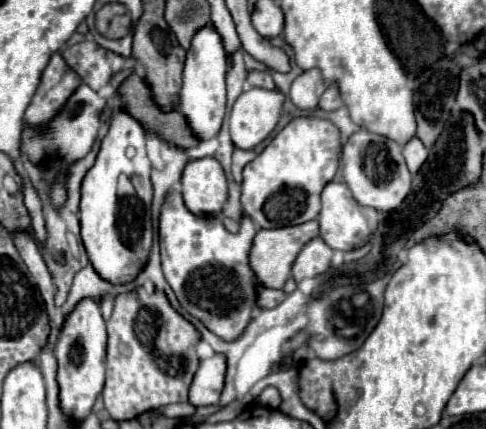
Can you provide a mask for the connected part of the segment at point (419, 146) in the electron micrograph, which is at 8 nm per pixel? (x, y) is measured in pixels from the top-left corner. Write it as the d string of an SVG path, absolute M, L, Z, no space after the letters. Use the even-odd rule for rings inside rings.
M412 138L406 146L404 146L404 160L406 160L406 166L408 166L408 170L410 170L410 174L414 176L418 170L420 170L420 166L426 162L426 158L428 158L428 150L424 148L424 144L418 140L418 138Z

